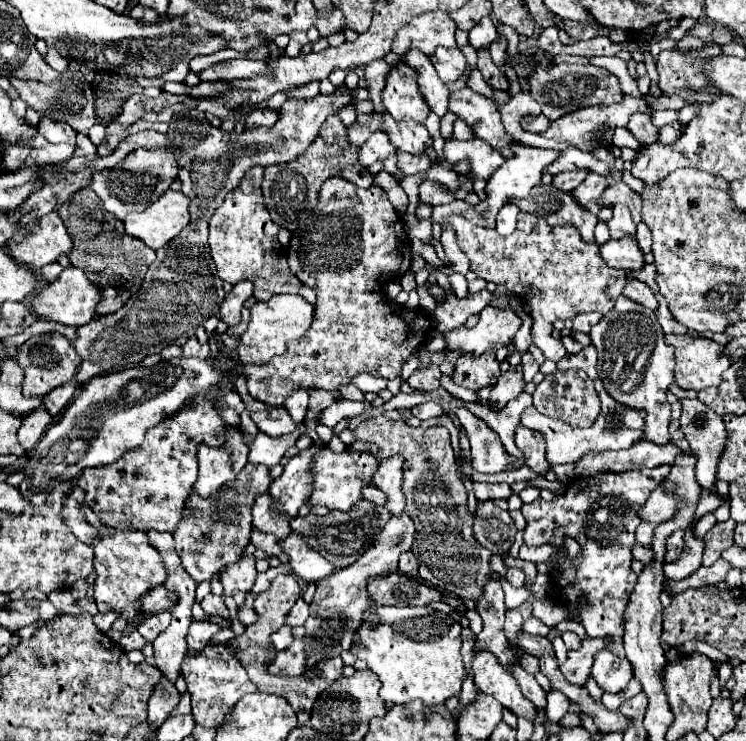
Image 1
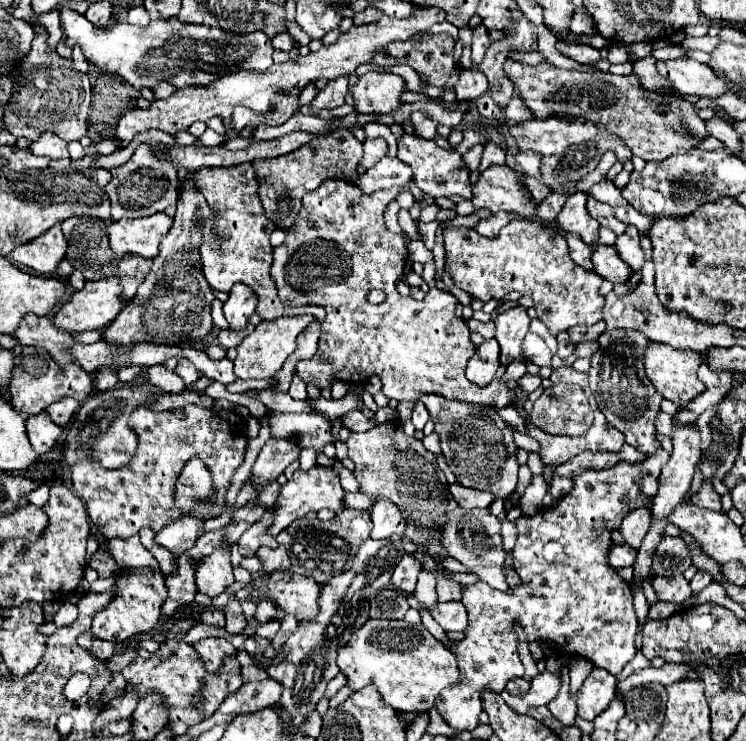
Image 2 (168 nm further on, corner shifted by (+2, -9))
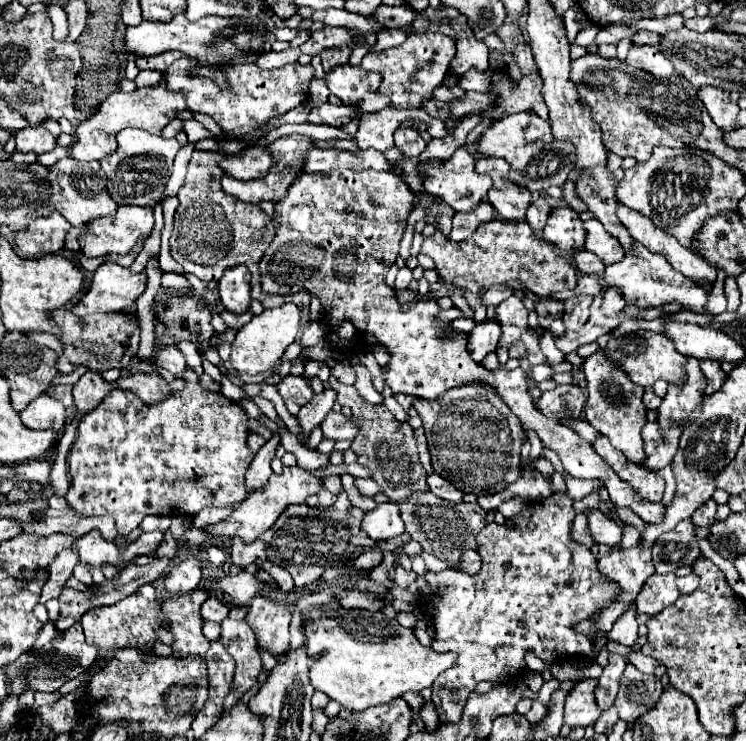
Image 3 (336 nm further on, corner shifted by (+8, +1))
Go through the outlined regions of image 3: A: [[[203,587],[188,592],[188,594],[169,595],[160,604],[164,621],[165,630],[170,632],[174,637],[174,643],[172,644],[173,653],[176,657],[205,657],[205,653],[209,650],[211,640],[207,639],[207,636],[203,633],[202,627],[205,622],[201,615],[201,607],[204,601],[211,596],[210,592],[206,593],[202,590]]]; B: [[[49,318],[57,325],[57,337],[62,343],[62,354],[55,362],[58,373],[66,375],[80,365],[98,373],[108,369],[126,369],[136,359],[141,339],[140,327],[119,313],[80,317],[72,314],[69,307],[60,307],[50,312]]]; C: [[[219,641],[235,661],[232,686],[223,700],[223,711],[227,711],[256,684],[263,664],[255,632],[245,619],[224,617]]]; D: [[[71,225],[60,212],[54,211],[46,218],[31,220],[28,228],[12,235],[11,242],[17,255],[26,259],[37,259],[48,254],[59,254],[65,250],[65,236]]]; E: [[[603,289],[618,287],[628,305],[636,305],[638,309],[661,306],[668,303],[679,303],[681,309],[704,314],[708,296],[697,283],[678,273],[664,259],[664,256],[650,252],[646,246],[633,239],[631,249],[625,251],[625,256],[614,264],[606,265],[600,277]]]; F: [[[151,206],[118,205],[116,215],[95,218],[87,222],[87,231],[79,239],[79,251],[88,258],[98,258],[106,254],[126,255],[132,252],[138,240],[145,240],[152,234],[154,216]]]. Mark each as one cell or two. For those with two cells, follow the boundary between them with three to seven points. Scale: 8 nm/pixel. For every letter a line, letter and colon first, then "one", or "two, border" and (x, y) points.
A: one
B: one
C: one
D: one
E: one
F: one

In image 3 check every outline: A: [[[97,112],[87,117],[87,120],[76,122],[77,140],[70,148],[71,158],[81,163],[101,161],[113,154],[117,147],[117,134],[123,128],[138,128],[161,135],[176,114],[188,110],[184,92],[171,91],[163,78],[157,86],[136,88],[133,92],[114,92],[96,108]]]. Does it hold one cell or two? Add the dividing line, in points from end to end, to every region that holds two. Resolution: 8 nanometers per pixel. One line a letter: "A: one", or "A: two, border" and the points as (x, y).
A: one

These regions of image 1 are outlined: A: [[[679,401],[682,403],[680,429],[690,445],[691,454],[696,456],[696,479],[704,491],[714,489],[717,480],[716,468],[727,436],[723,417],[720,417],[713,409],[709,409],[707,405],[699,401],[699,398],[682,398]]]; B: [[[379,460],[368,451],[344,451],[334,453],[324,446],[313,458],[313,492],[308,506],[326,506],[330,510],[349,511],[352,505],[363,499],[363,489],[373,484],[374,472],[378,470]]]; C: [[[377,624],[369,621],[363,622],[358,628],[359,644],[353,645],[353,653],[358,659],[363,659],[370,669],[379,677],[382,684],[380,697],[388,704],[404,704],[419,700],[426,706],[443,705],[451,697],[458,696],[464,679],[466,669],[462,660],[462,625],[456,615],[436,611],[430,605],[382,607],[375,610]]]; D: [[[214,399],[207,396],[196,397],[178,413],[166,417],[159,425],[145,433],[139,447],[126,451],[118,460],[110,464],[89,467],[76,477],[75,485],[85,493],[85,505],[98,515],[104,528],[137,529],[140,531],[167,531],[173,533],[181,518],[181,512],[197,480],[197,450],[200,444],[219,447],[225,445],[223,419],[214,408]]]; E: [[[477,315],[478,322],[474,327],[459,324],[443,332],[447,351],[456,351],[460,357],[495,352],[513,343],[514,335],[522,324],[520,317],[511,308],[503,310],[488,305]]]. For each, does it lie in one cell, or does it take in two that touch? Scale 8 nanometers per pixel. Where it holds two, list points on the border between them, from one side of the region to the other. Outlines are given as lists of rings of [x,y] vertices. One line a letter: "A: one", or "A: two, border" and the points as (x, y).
A: one
B: one
C: one
D: one
E: one

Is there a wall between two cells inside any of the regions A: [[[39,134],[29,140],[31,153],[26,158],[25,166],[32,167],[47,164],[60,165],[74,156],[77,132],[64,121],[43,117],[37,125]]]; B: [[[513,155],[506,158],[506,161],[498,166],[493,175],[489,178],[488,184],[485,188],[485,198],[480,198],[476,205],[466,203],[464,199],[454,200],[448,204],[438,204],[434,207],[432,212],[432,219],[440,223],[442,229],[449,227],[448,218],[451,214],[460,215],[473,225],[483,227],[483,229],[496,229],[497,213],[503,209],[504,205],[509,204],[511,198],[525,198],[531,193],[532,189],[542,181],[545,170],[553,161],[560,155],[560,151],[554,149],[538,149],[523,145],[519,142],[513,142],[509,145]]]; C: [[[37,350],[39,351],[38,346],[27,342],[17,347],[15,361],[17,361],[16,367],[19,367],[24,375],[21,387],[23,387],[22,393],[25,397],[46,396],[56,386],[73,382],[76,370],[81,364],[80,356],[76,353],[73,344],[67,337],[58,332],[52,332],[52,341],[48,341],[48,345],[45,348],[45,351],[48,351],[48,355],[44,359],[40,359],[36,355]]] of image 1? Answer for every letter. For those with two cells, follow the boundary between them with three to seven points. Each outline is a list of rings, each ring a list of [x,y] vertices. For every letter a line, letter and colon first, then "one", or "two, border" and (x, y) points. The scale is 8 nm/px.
A: two, border (38, 134), (41, 134), (52, 143), (74, 144)
B: one
C: one

